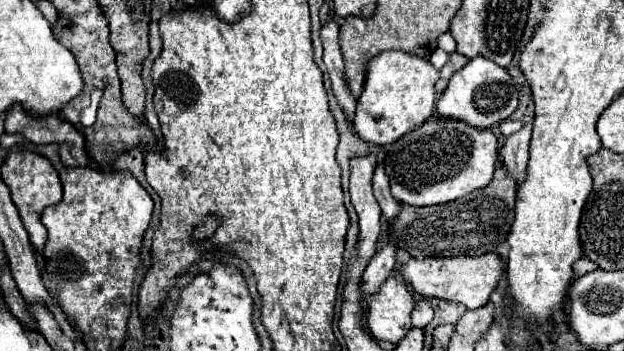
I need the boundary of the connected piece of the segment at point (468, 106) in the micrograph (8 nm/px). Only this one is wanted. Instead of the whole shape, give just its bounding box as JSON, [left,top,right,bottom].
[437,56,517,128]

